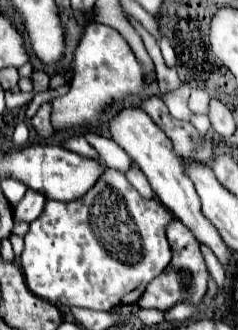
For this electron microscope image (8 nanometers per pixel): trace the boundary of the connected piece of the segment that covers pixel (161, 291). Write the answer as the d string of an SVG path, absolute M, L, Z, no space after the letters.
M171 219L165 233L167 233L167 241L173 251L173 259L165 267L165 271L147 285L143 297L137 303L143 309L159 309L163 313L169 311L177 303L189 303L199 309L199 305L203 303L207 295L207 283L209 283L209 271L205 267L199 243L195 243L195 237L183 227L183 223L177 223L177 219Z

